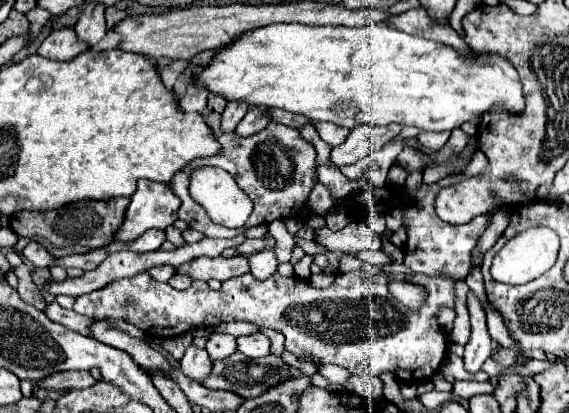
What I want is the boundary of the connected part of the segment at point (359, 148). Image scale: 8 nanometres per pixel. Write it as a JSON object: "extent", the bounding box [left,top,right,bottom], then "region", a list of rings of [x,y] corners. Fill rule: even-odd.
{"extent":[329,126,401,166],"region":[[[357,126],[351,130],[347,140],[331,150],[329,160],[335,166],[355,164],[357,160],[369,156],[371,152],[385,146],[391,138],[401,132],[401,126]]]}

